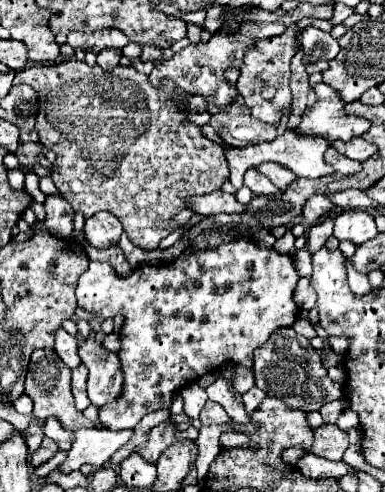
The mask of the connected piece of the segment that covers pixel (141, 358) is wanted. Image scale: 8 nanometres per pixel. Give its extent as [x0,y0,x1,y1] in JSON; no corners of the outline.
[76,237,298,431]

